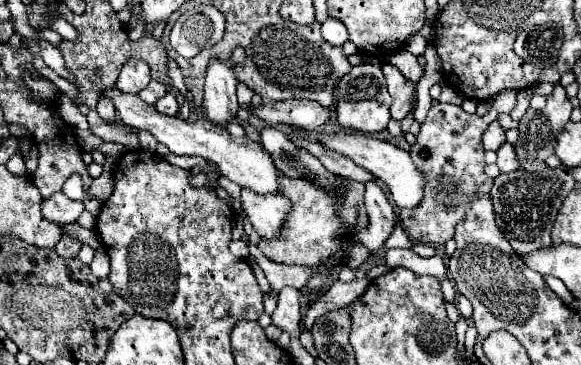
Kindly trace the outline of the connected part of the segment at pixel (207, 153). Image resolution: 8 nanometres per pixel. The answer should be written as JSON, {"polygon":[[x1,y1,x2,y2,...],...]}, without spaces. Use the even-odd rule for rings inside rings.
{"polygon":[[110,87,102,93,108,93,108,97,112,97,116,111,120,113,120,119,124,121,124,125,132,127,132,129,142,129,152,133,160,143,164,143,172,153,176,155,198,155,204,157,206,161,212,161,222,175,226,175,230,181,238,183,240,187,250,187,252,191,258,193,274,193,278,191,278,171,272,163,270,153,264,151,262,145,248,141,244,137,232,137,226,127,220,127,208,119,198,119,198,121,182,121,180,117,164,117,162,113,158,113,154,107,144,105,144,101,140,101,138,95,128,95,128,93,120,93,116,87]]}

